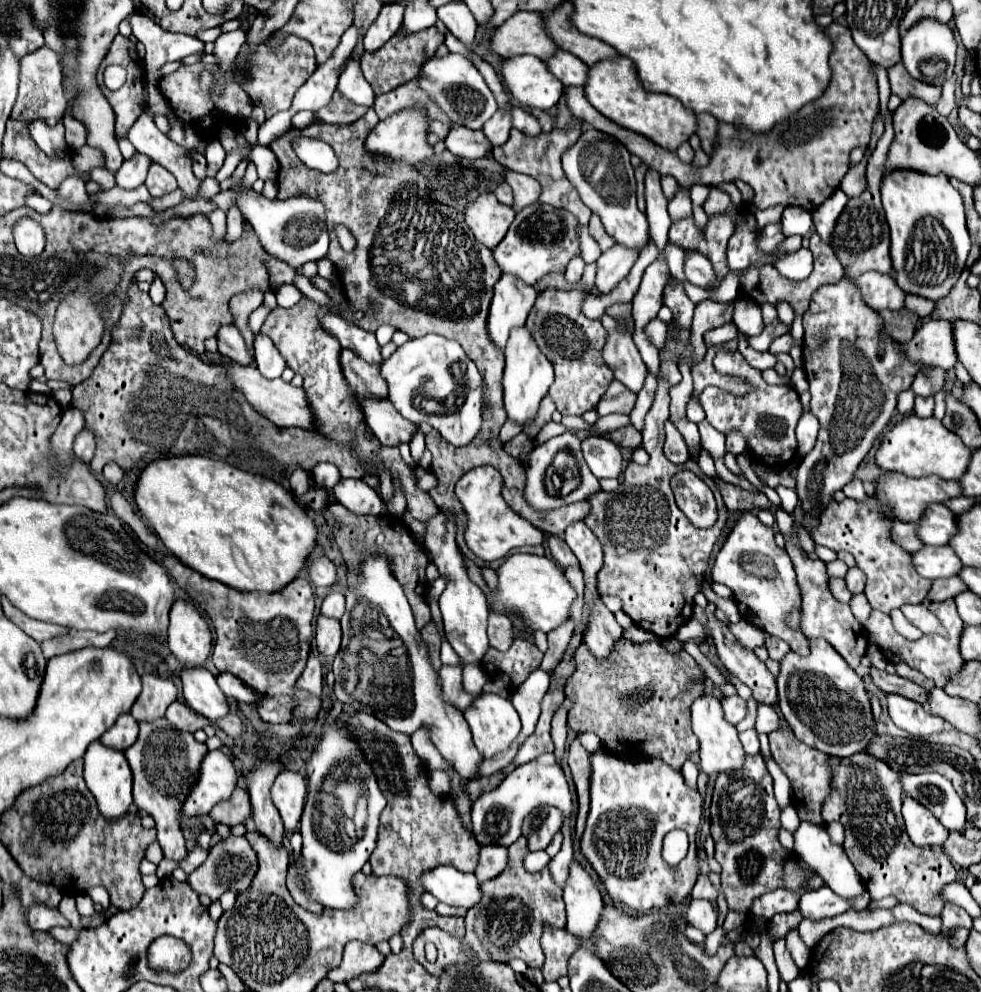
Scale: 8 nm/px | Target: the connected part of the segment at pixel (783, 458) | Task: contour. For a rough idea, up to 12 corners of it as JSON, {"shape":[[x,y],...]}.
{"shape":[[714,366],[756,392],[702,392],[708,422],[738,428],[756,462],[784,468],[796,454],[802,404],[752,366]]}

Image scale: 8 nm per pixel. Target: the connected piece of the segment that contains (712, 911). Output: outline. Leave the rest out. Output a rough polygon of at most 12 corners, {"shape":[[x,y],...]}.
{"shape":[[692,900],[686,920],[710,934],[716,908],[710,900]]}

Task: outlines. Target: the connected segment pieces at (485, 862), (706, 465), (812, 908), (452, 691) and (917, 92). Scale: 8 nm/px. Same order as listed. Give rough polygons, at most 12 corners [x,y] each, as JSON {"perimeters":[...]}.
{"perimeters":[[[482,846],[478,882],[502,874],[508,864],[504,846]],[[704,450],[698,458],[702,472],[718,480],[718,472],[714,468],[712,456]],[[828,886],[802,894],[804,918],[824,920],[850,910]],[[442,666],[440,682],[444,700],[468,708],[474,696],[462,690],[460,666]],[[902,64],[890,68],[892,94],[902,100],[920,98],[932,106],[940,86],[918,82]]]}

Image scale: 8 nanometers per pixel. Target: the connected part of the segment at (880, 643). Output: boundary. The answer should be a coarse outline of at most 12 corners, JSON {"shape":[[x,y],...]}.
{"shape":[[954,600],[940,606],[946,634],[906,640],[888,614],[866,622],[870,640],[888,660],[906,662],[936,686],[964,666],[964,630]]}

